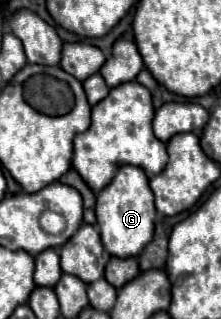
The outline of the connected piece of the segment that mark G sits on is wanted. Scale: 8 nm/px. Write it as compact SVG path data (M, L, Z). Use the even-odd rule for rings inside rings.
M121 165L111 183L97 193L95 215L103 247L115 257L137 257L153 239L155 213L157 211L153 205L153 191L149 189L145 171L135 165Z

